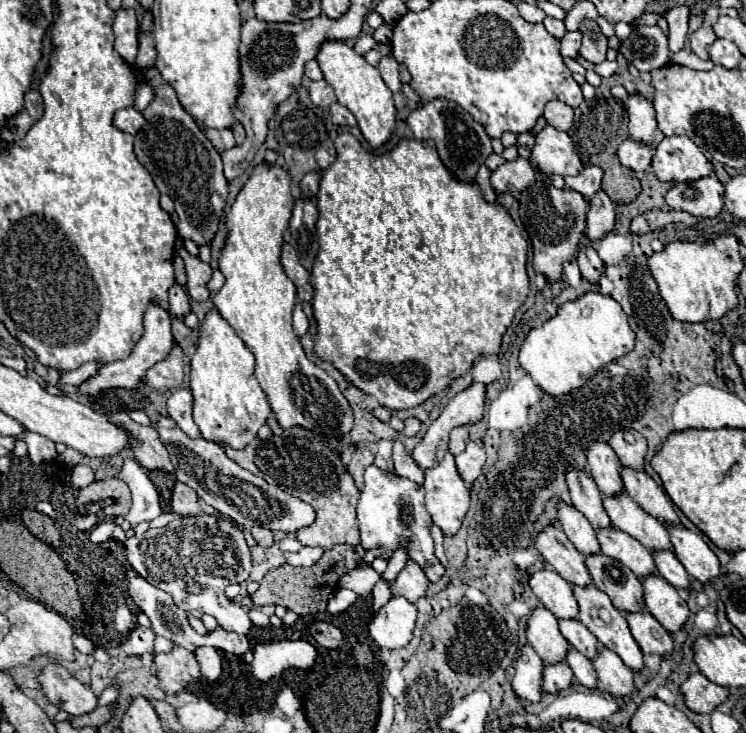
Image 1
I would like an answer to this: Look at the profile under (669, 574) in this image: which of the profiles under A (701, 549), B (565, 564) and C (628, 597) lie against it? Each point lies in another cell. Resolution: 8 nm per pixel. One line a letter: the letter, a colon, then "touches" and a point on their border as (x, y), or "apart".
A: touches (681, 564)
B: apart
C: apart

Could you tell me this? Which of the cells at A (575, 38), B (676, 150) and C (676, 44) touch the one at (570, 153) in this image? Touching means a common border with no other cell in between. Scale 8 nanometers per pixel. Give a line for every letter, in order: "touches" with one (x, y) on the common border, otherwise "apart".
A: apart
B: apart
C: apart

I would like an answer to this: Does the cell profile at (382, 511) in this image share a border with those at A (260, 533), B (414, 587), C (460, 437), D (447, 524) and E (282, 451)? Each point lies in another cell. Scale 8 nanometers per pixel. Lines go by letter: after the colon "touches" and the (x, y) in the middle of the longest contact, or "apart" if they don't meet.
A: apart
B: touches (416, 562)
C: apart
D: touches (424, 504)
E: touches (357, 517)

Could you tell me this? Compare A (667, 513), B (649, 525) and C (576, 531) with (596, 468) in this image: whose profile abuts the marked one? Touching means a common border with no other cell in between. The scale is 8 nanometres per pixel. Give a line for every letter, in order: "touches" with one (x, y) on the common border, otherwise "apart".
A: touches (621, 478)
B: touches (613, 494)
C: apart

